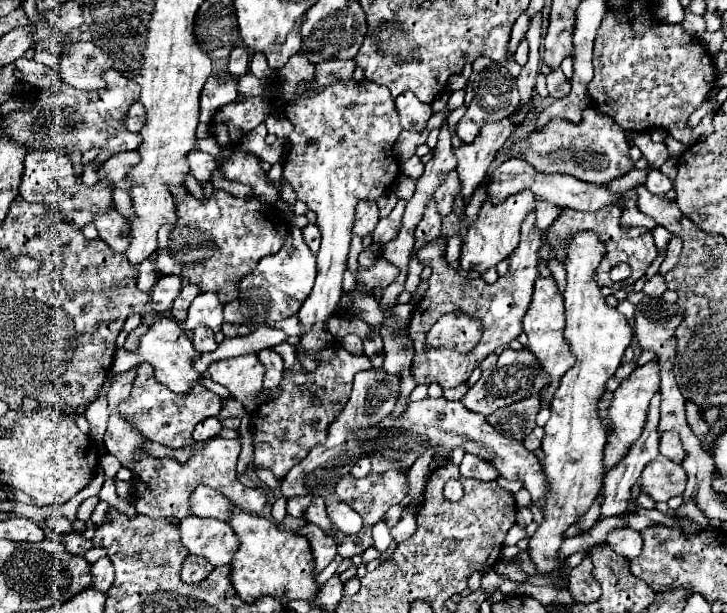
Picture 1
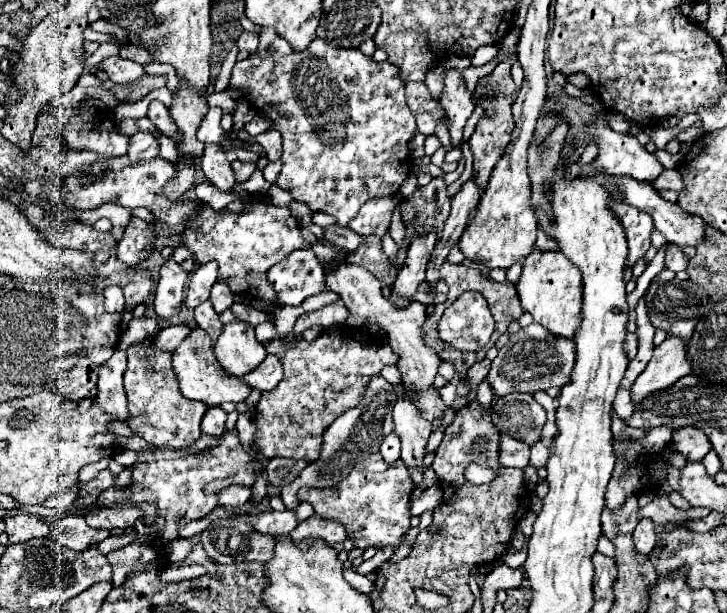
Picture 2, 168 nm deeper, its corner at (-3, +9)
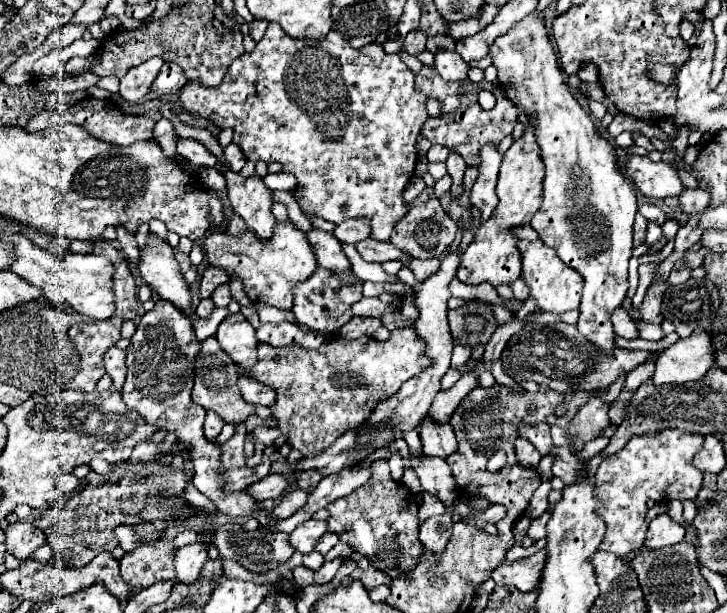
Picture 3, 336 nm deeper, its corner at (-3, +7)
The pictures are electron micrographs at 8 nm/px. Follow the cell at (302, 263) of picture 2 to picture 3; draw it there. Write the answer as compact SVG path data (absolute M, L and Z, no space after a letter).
M316 268L306 280L298 282L292 288L292 294L294 294L292 312L296 316L296 322L320 334L332 334L340 330L340 326L346 324L352 316L350 306L362 298L362 290L348 290L348 286L340 286L340 282L336 282L336 278L328 274L328 270L320 270L320 268Z

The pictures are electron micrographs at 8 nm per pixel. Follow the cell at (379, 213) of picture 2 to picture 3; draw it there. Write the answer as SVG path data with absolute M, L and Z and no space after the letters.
M348 218L336 226L334 236L340 242L348 242L348 244L366 240L366 238L370 238L370 220L368 218Z

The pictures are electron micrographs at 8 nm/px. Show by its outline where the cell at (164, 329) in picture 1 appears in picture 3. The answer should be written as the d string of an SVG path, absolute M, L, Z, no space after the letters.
M198 352L196 372L194 372L194 388L192 388L194 404L216 412L224 422L232 422L232 424L246 422L246 418L250 414L254 414L254 406L244 400L244 396L240 394L240 390L236 386L236 380L238 380L236 364L224 352L222 352L222 356Z

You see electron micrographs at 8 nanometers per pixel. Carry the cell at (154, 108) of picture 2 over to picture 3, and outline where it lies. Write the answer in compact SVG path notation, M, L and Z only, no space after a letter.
M176 138L176 154L184 156L188 162L196 164L196 166L216 166L216 156L212 152L208 152L208 148L204 148L200 142L196 140L184 140L184 138Z

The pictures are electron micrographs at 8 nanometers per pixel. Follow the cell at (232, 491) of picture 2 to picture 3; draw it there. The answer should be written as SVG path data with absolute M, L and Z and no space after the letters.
M268 474L268 476L262 478L260 482L250 484L250 486L246 488L246 492L248 492L256 502L264 502L266 498L272 498L272 500L278 498L280 492L282 492L286 486L288 486L288 482L286 482L284 476L280 476L280 474Z

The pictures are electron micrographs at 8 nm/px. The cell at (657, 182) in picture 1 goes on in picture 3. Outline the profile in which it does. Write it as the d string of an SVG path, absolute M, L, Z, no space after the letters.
M684 188L684 190L678 194L678 200L680 200L680 208L682 208L686 214L700 212L700 210L704 210L704 206L708 204L708 192L702 190L702 188Z

